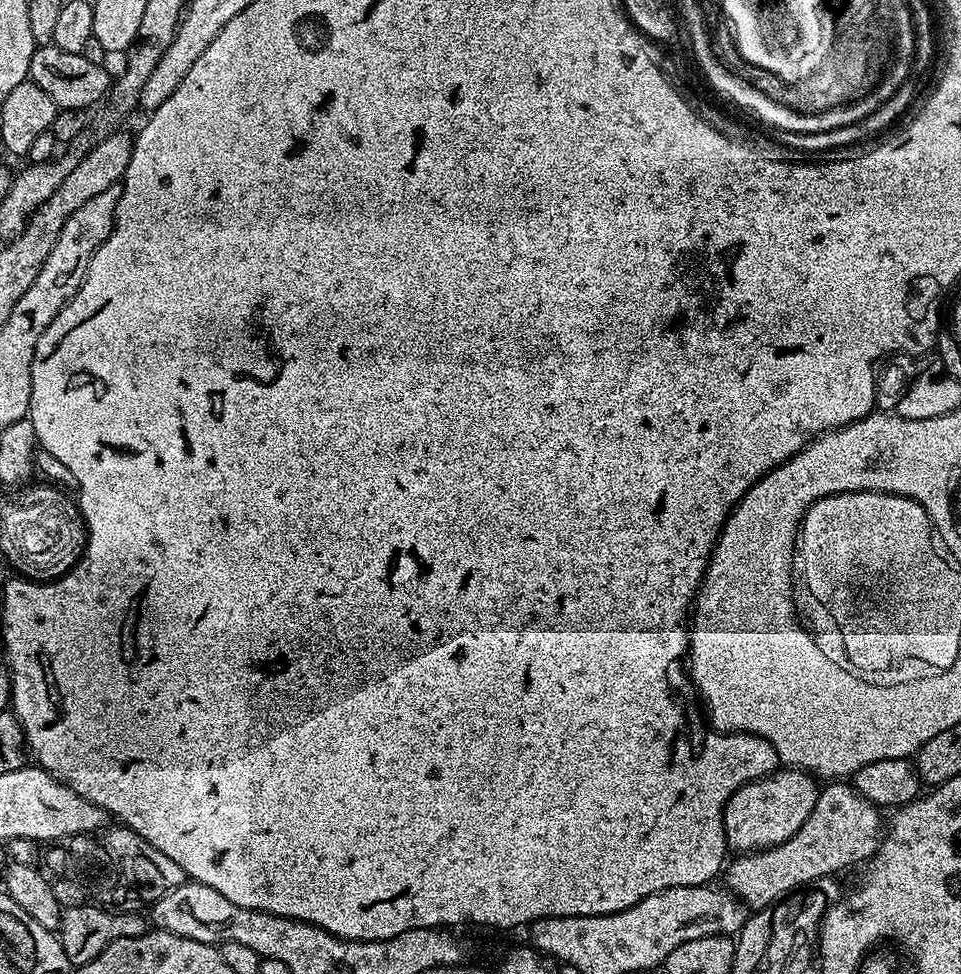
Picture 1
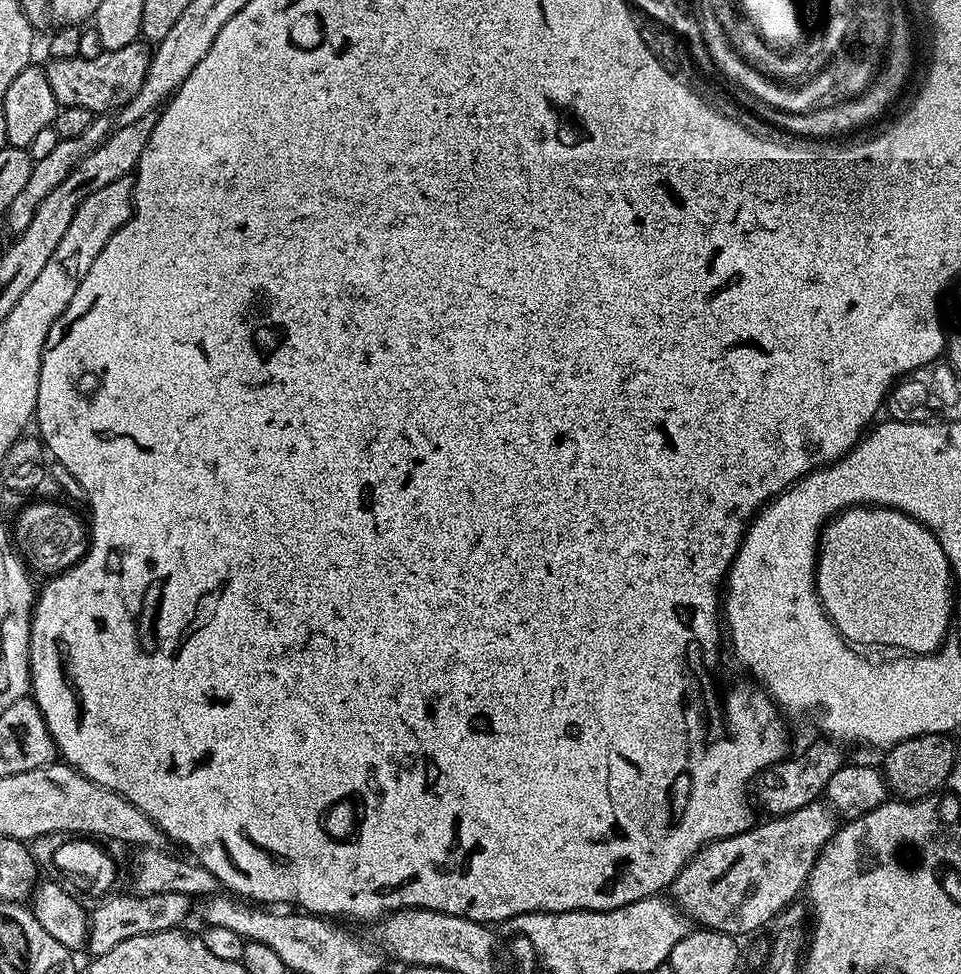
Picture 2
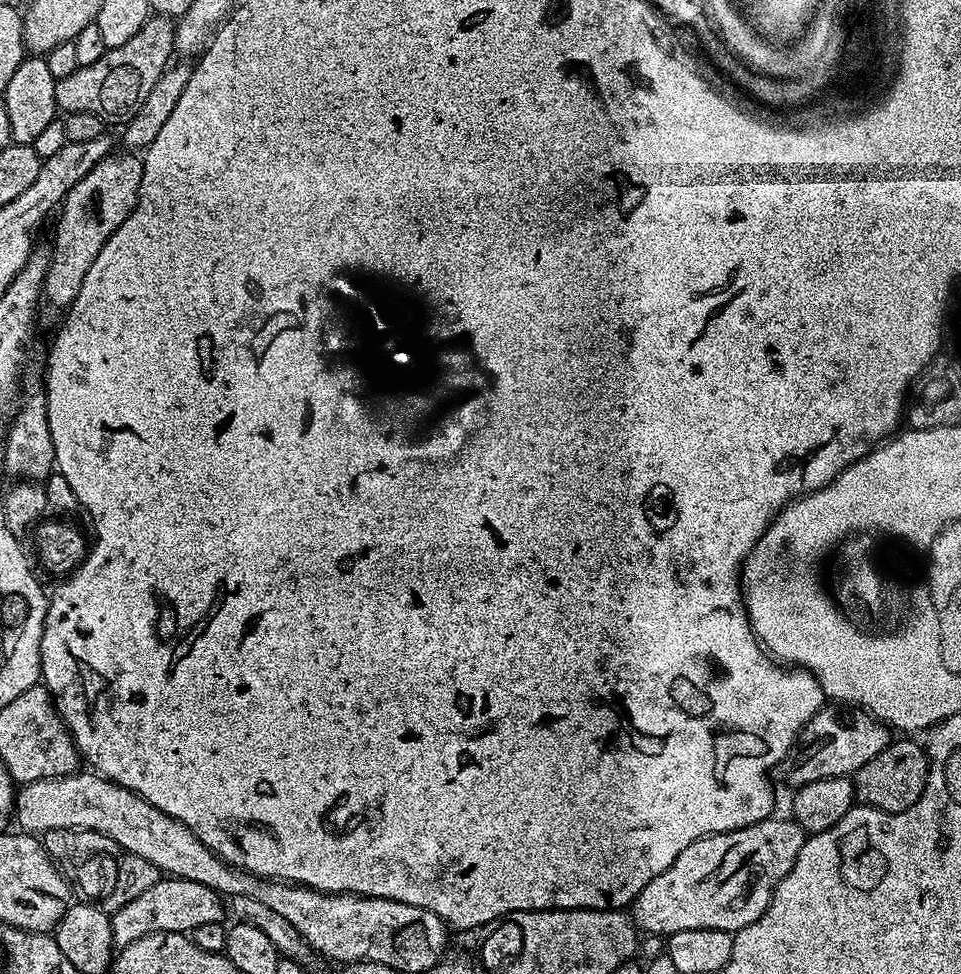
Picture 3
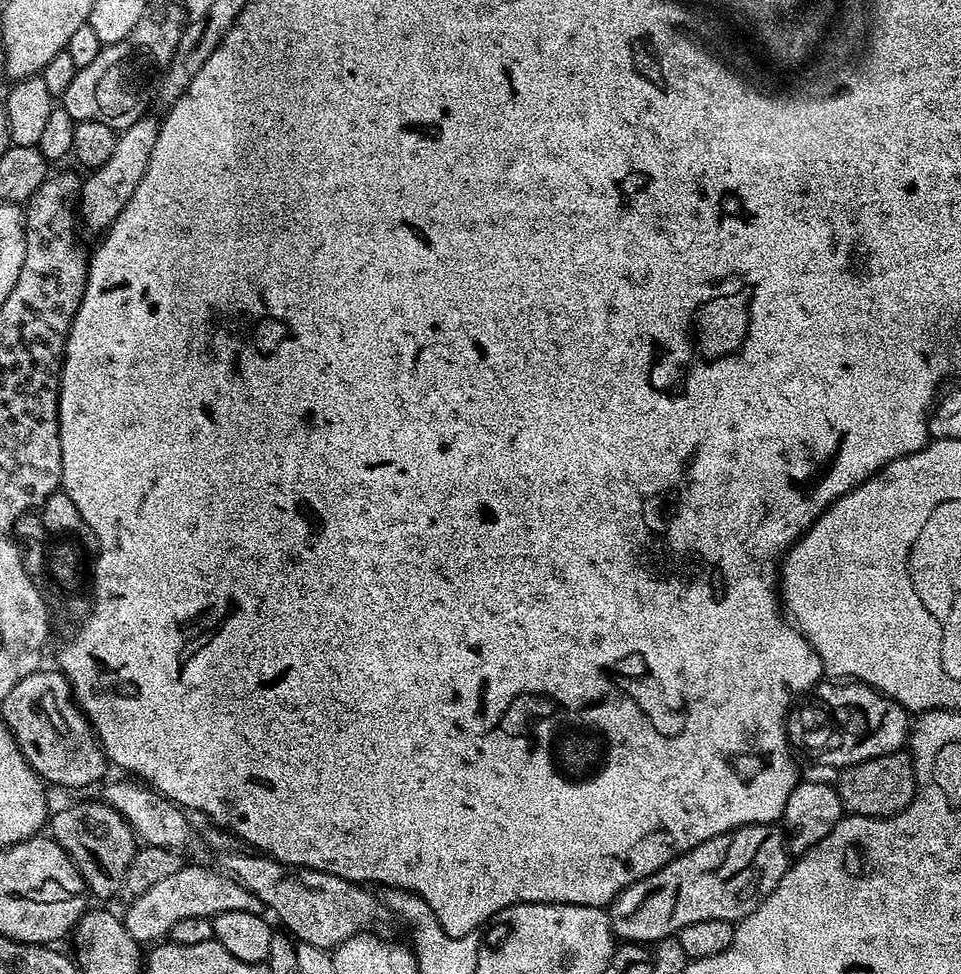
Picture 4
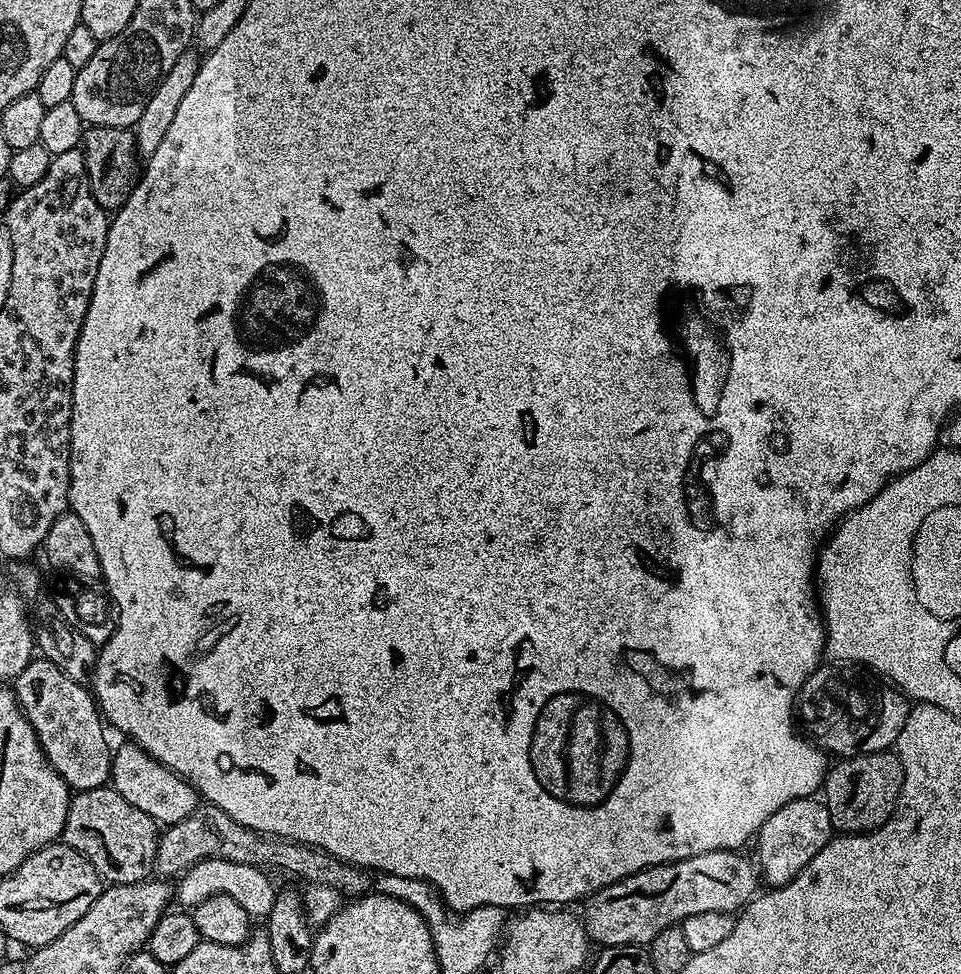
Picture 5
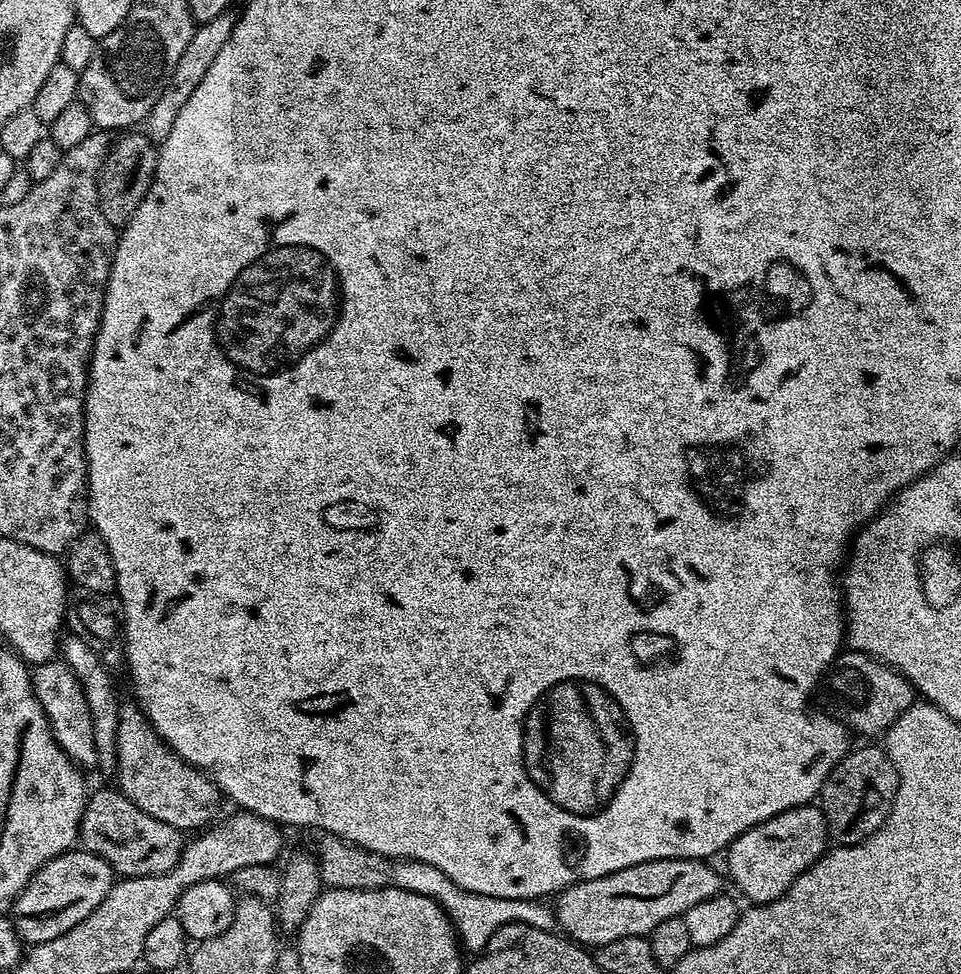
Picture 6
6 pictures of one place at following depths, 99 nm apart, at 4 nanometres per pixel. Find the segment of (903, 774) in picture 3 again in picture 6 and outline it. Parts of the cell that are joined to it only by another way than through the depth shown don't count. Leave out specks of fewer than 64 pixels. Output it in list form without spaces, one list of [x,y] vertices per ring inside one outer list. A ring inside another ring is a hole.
[[[883,747],[856,748],[836,763],[818,797],[818,807],[828,823],[829,837],[837,845],[860,844],[878,831],[892,813],[900,776]]]

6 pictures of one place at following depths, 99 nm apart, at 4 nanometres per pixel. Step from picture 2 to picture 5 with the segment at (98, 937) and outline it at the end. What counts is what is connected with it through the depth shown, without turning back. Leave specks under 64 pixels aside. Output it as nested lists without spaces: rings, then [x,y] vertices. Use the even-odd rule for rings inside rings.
[[[199,860],[179,877],[174,888],[174,900],[181,909],[191,910],[206,902],[206,898],[229,896],[253,918],[267,918],[276,901],[277,885],[272,885],[269,873],[260,866],[246,866],[229,860]]]

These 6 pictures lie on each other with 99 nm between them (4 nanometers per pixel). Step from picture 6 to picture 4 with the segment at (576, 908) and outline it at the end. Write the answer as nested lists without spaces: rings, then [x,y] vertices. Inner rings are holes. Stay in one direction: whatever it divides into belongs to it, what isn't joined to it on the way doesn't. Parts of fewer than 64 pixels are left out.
[[[775,823],[735,828],[683,852],[665,868],[623,888],[607,905],[608,920],[621,941],[645,946],[676,936],[690,926],[690,922],[738,922],[778,886],[789,863],[790,849],[785,833]]]

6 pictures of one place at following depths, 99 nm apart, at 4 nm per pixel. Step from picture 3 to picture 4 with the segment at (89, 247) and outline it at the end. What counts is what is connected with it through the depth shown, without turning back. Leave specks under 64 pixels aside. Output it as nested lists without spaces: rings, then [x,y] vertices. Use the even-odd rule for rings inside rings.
[[[145,114],[138,122],[134,122],[129,128],[123,129],[116,137],[114,151],[110,158],[102,162],[98,169],[89,171],[86,179],[80,186],[80,198],[78,201],[78,216],[92,232],[103,233],[122,214],[126,202],[138,190],[138,182],[146,174],[146,166],[150,162],[150,154],[154,150],[154,142],[158,142],[161,121],[155,120],[152,114]]]

